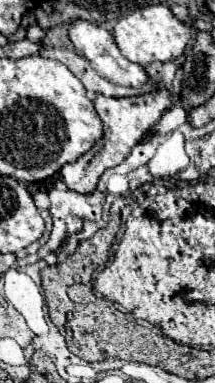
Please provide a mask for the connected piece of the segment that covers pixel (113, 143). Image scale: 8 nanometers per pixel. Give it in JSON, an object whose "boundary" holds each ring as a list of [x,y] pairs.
{"boundary":[[[153,89],[153,93],[137,97],[95,95],[95,109],[103,121],[103,137],[93,145],[93,149],[83,153],[75,163],[61,167],[61,177],[67,183],[67,187],[77,193],[91,193],[97,187],[97,181],[103,175],[103,171],[125,161],[131,149],[145,139],[151,127],[173,107],[175,101],[179,101],[179,97],[173,95],[169,89]]]}

